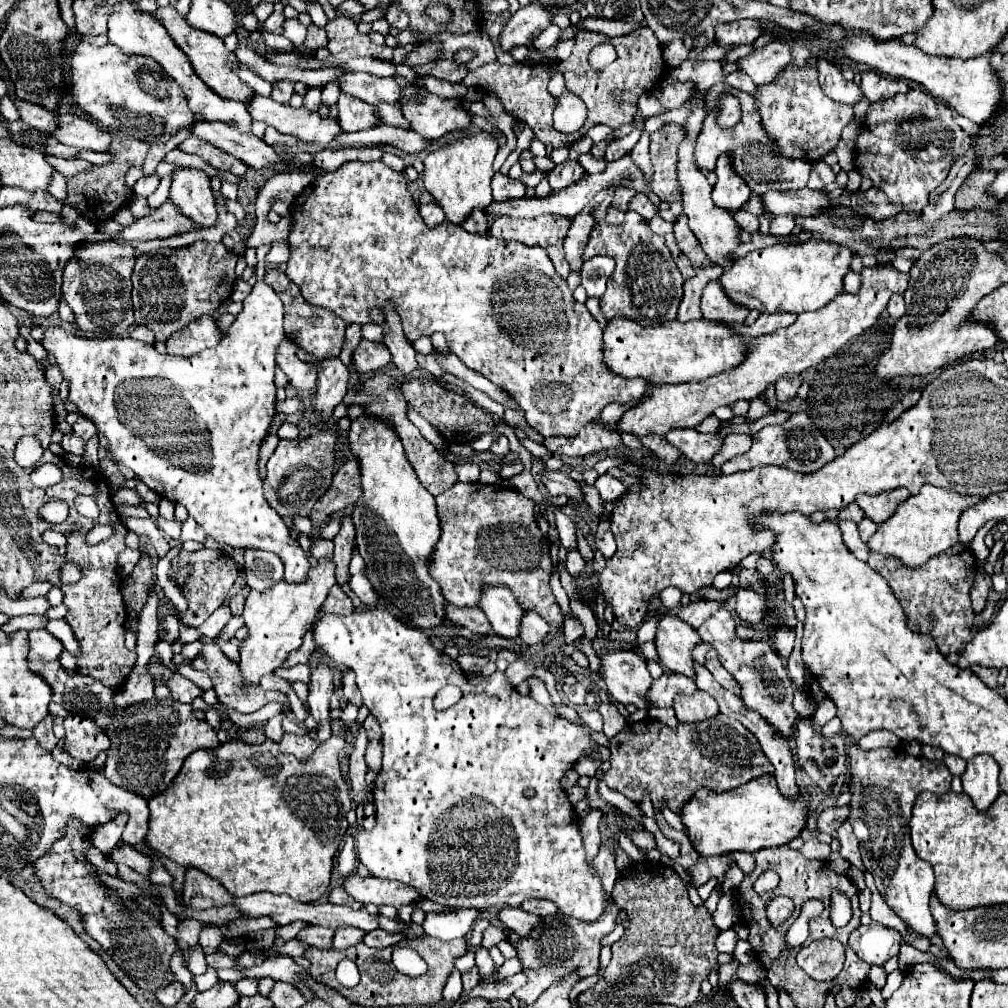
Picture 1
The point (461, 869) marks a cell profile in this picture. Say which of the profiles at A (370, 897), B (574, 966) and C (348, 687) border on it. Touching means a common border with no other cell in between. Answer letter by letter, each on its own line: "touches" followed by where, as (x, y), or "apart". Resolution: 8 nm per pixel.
A: touches (401, 882)
B: touches (584, 920)
C: touches (356, 684)

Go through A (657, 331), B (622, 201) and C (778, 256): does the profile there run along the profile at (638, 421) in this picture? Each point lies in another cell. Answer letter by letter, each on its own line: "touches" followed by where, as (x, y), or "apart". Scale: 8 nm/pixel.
A: touches (711, 375)
B: apart
C: touches (822, 306)

